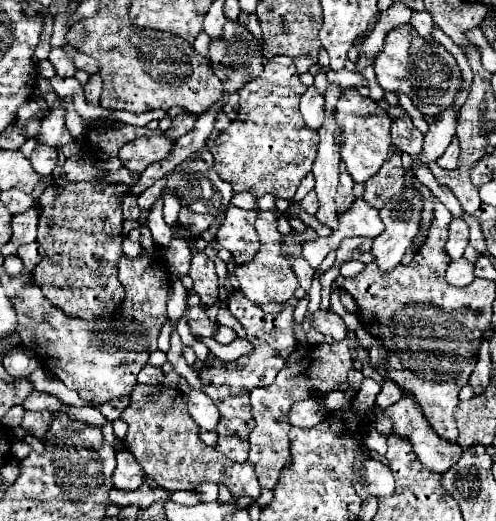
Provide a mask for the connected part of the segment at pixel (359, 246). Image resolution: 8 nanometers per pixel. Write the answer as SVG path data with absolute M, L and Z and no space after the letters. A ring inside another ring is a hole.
M351 237L351 239L343 239L341 245L337 247L337 265L349 259L361 259L363 263L373 261L371 253L371 239L369 237Z

